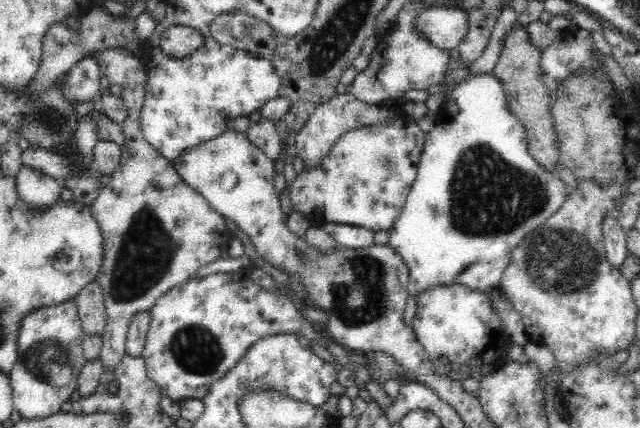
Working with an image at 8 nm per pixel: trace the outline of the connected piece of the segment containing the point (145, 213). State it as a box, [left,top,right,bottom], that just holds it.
[91,49,231,372]

